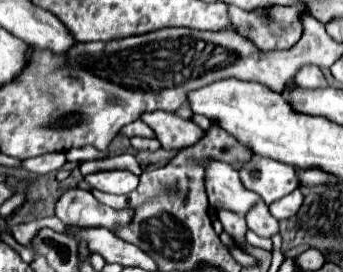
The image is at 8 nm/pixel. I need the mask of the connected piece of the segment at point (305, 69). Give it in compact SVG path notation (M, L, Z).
M303 65L297 71L295 81L305 89L325 89L327 87L327 81L325 81L321 69L315 67L315 65Z

